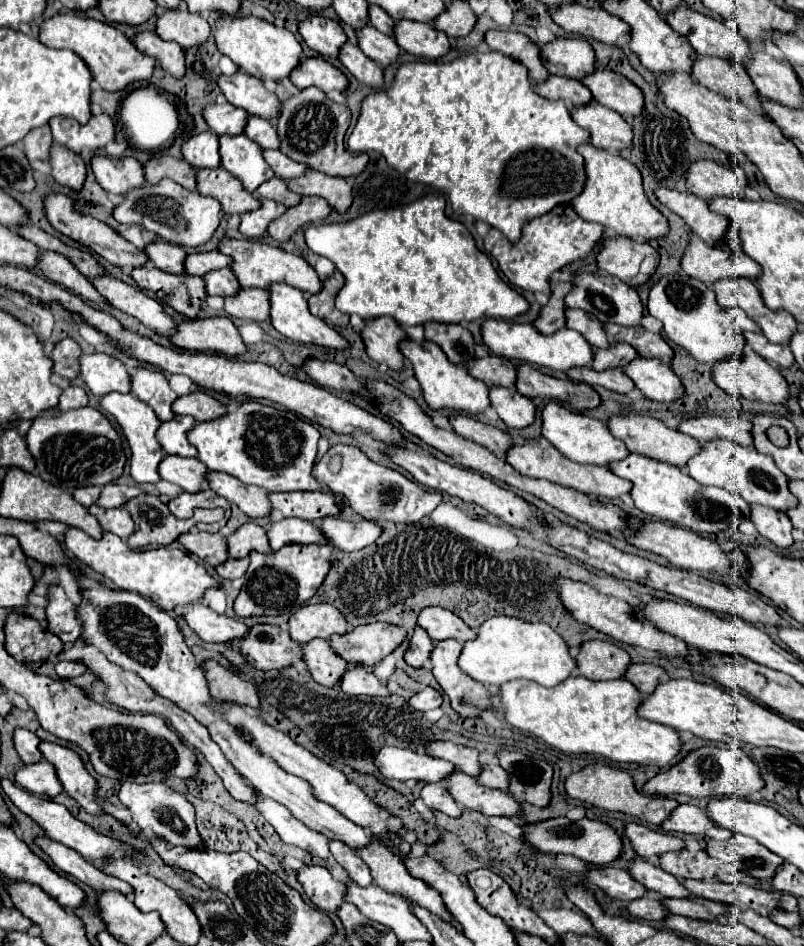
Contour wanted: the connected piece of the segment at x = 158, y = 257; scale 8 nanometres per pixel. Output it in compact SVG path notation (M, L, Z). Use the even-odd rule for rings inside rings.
M156 242L146 246L146 254L156 268L170 274L184 274L184 248L170 242Z

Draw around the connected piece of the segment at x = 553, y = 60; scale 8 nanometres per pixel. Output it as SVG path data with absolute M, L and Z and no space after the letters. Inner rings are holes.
M556 38L542 48L542 60L550 74L582 80L596 70L596 54L582 38Z

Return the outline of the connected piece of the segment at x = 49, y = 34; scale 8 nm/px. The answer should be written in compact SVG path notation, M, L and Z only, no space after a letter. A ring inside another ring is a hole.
M56 14L50 20L44 20L40 24L40 42L58 48L58 50L72 50L76 52L90 68L94 80L100 84L100 88L108 92L124 90L126 86L134 82L146 82L154 74L156 60L150 56L144 56L136 50L136 46L114 26L98 20L90 20L78 14Z

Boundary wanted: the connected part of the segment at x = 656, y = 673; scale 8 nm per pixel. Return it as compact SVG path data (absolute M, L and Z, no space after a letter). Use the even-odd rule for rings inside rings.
M632 664L632 666L628 666L628 672L624 674L624 678L628 682L632 682L642 696L648 696L658 686L662 674L664 674L664 668L660 668L660 666L654 666L654 664Z

